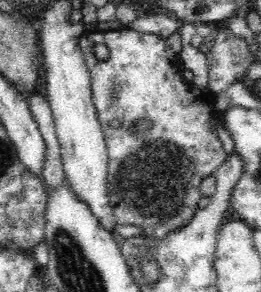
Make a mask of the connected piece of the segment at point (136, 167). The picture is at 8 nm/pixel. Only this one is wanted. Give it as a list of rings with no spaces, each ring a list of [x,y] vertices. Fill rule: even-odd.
[[[129,27],[107,31],[93,30],[91,32],[85,32],[83,36],[79,38],[79,47],[80,50],[83,50],[88,70],[90,70],[92,100],[97,110],[97,117],[99,118],[101,129],[104,131],[109,156],[107,164],[107,185],[109,202],[111,203],[113,213],[115,214],[118,223],[122,225],[132,224],[132,226],[138,226],[138,228],[142,228],[142,230],[148,234],[148,236],[146,236],[148,240],[162,242],[162,240],[168,238],[168,232],[170,232],[172,228],[184,228],[192,218],[194,218],[194,215],[198,210],[198,201],[203,197],[202,192],[200,191],[200,182],[202,182],[202,179],[206,178],[206,176],[212,175],[214,170],[216,170],[216,168],[218,168],[227,158],[224,150],[222,150],[222,144],[220,144],[218,136],[214,136],[214,134],[208,130],[208,120],[210,120],[210,116],[212,116],[212,108],[210,108],[210,105],[215,104],[216,94],[209,93],[207,89],[199,90],[194,84],[184,80],[183,71],[185,68],[179,53],[168,44],[167,39],[162,38],[158,34],[142,33]],[[98,44],[103,44],[108,48],[109,55],[107,59],[100,60],[94,55],[94,46],[98,46]],[[140,119],[148,119],[152,121],[152,126],[150,126],[146,132],[134,136],[133,124]]]

